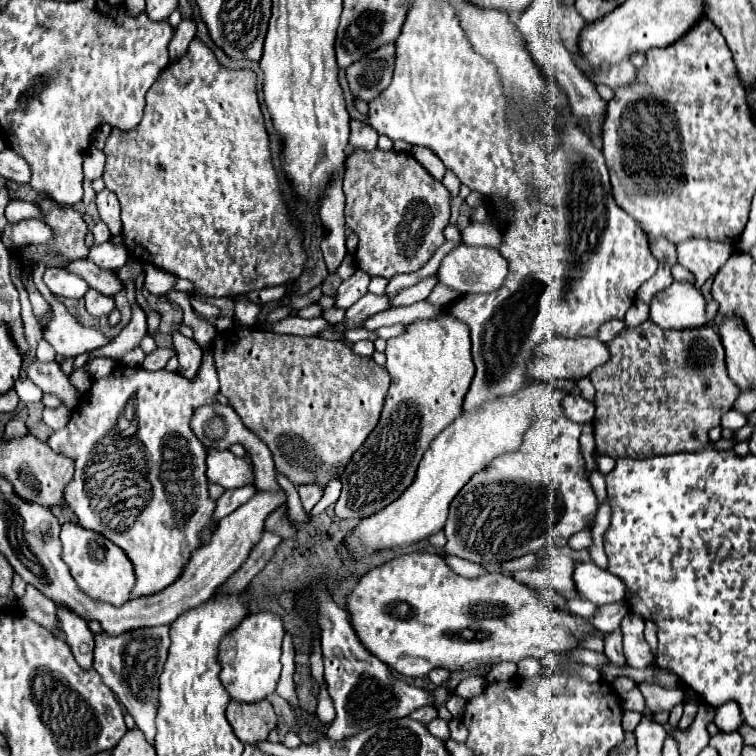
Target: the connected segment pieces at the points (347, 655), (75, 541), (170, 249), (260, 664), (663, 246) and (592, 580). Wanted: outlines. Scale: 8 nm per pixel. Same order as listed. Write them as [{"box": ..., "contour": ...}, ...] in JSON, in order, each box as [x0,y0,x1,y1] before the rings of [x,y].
[{"box":[315,592,431,740],"contour":[[[315,592],[319,602],[319,624],[321,624],[321,648],[323,648],[323,664],[325,664],[325,682],[329,686],[329,694],[335,702],[337,716],[331,724],[329,738],[343,740],[353,732],[367,730],[375,724],[393,718],[405,718],[415,708],[431,704],[431,694],[409,686],[405,680],[393,676],[385,662],[373,656],[355,634],[351,620],[345,610],[341,610],[325,592]]]},{"box":[61,522,135,606],"contour":[[[65,522],[61,528],[61,542],[63,542],[63,560],[67,562],[71,576],[75,578],[81,592],[91,596],[97,602],[107,602],[113,606],[125,604],[131,596],[135,586],[135,566],[129,556],[105,536],[83,528],[77,522]]]},{"box":[103,38,307,296],"contour":[[[193,38],[187,54],[181,56],[177,62],[169,64],[159,74],[155,84],[149,88],[145,114],[143,114],[143,120],[139,122],[139,126],[135,126],[133,130],[127,130],[127,132],[113,128],[105,142],[105,148],[103,148],[103,152],[107,156],[103,182],[105,182],[105,188],[115,192],[121,202],[121,220],[123,220],[121,234],[123,234],[123,244],[125,244],[127,252],[131,248],[129,256],[141,260],[143,264],[151,262],[151,264],[159,266],[161,270],[167,270],[169,274],[175,274],[179,278],[191,280],[195,294],[199,294],[199,296],[233,296],[233,294],[241,294],[241,292],[261,290],[265,286],[293,282],[295,278],[299,278],[305,258],[307,258],[303,252],[303,246],[301,246],[301,234],[289,222],[285,204],[281,202],[279,184],[277,184],[277,176],[275,176],[275,170],[271,164],[271,154],[269,154],[269,136],[267,136],[267,130],[263,124],[263,114],[261,114],[261,108],[257,102],[255,82],[257,82],[257,76],[253,70],[249,70],[249,68],[231,70],[231,68],[221,66],[219,60],[215,58],[213,50],[209,50],[199,38]]]},{"box":[219,612,285,702],"contour":[[[257,612],[247,616],[239,628],[229,632],[219,646],[219,678],[227,686],[231,698],[241,702],[255,702],[275,692],[281,674],[281,642],[285,636],[285,622],[275,612]]]},{"box":[649,238,679,266],"contour":[[[659,238],[659,240],[655,240],[655,242],[649,242],[649,248],[651,248],[651,252],[653,252],[653,256],[655,256],[657,260],[667,262],[667,264],[671,264],[671,266],[679,264],[679,262],[677,262],[677,248],[675,248],[673,242],[669,242],[669,240],[665,240],[665,238]]]},{"box":[573,562,625,604],"contour":[[[577,562],[573,580],[581,598],[591,600],[593,604],[611,604],[617,600],[625,600],[625,584],[619,576],[611,574],[609,570],[599,568],[597,564]]]}]

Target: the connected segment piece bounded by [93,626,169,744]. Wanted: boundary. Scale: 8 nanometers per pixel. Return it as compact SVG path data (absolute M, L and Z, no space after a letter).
M169 626L153 628L135 628L119 636L109 636L99 632L95 636L95 664L93 668L101 674L103 682L115 692L119 702L135 718L137 728L153 744L155 736L155 712L157 712L157 694L159 694L159 676L163 672L169 648Z

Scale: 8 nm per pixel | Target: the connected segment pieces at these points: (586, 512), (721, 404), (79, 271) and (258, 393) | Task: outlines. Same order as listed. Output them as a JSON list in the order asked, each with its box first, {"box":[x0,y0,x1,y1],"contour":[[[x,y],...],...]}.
[{"box":[445,390,597,564],"contour":[[[553,390],[551,394],[553,406],[543,416],[535,418],[523,436],[523,444],[515,452],[505,452],[491,460],[487,468],[477,472],[459,494],[453,498],[449,506],[449,518],[445,522],[445,554],[465,558],[477,564],[503,564],[513,558],[521,558],[529,552],[541,552],[551,540],[557,546],[567,544],[567,540],[579,532],[589,528],[597,516],[597,496],[587,478],[585,458],[581,452],[579,436],[581,424],[571,422],[561,408],[561,400],[567,396],[565,390]]]},{"box":[589,320,739,460],"contour":[[[647,320],[637,328],[625,328],[615,340],[609,342],[609,348],[611,348],[611,360],[607,364],[595,368],[595,372],[589,374],[591,382],[595,386],[597,412],[595,412],[595,420],[593,420],[593,430],[595,430],[595,442],[597,442],[599,454],[611,456],[615,460],[619,460],[619,458],[651,458],[651,456],[661,456],[661,454],[699,452],[701,448],[709,446],[707,432],[719,424],[721,416],[733,408],[733,402],[739,396],[739,388],[735,388],[731,378],[727,376],[725,348],[723,348],[719,332],[717,332],[717,328],[713,324],[705,324],[701,328],[685,328],[685,330],[663,330],[657,324],[651,324],[651,320]]]},{"box":[63,258,123,296],"contour":[[[79,258],[79,260],[69,260],[63,264],[65,270],[81,276],[89,288],[99,290],[105,296],[115,296],[123,284],[117,280],[117,276],[111,270],[103,270],[97,264],[93,264],[89,258]]]},{"box":[213,326,389,488],"contour":[[[233,326],[215,336],[213,352],[221,394],[229,398],[243,424],[269,446],[277,470],[295,486],[317,482],[321,488],[327,488],[329,482],[343,472],[379,422],[389,390],[389,372],[373,358],[355,354],[343,340],[275,334],[259,328]]]}]

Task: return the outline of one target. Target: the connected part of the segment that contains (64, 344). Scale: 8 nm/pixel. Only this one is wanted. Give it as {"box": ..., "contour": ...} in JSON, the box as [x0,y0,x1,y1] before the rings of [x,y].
{"box":[43,298,109,356],"contour":[[[51,298],[51,306],[53,320],[43,330],[43,338],[59,356],[79,356],[89,347],[102,347],[109,342],[99,330],[81,326],[59,298]]]}

